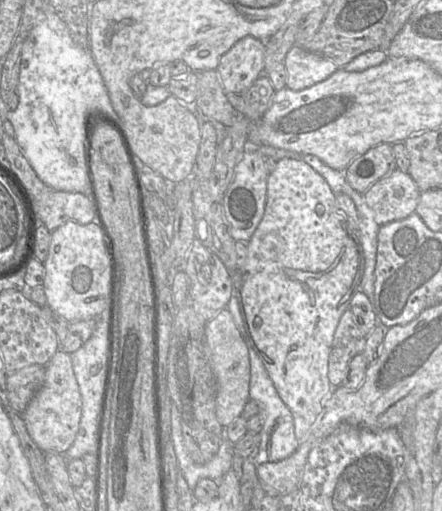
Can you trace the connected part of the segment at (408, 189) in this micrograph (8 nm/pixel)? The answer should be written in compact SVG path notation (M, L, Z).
M397 168L371 185L364 197L374 211L376 223L383 226L415 213L420 194L409 173Z

